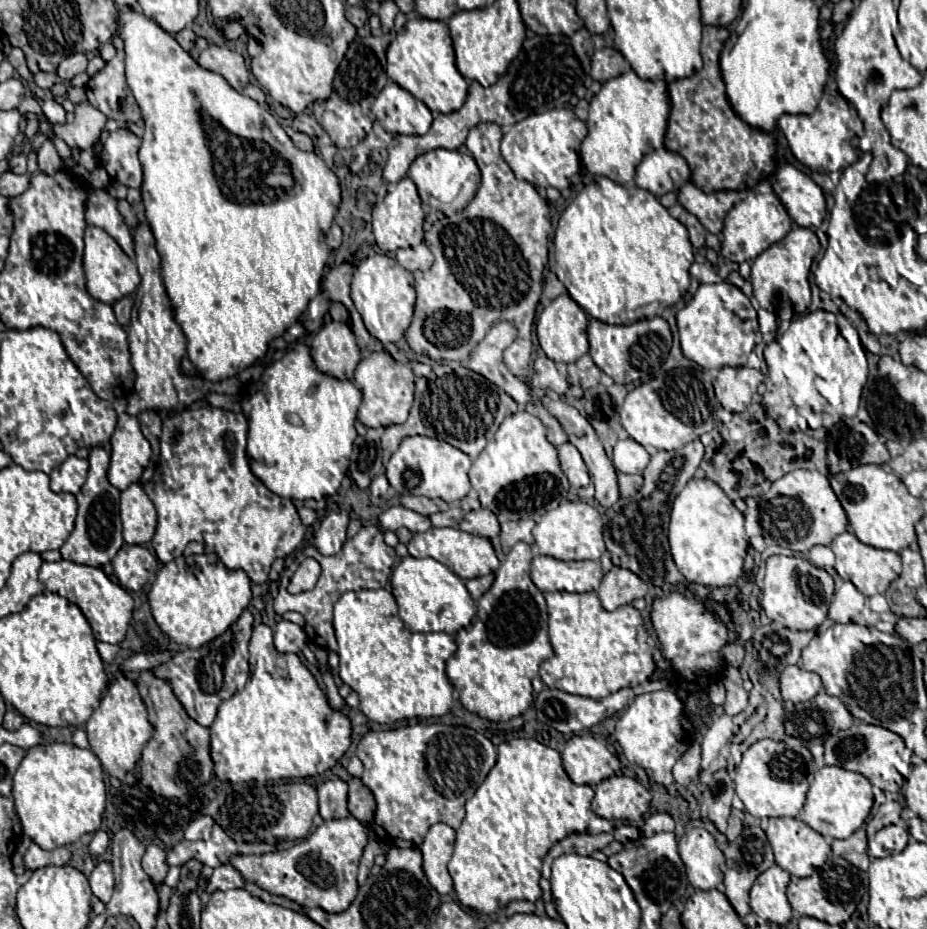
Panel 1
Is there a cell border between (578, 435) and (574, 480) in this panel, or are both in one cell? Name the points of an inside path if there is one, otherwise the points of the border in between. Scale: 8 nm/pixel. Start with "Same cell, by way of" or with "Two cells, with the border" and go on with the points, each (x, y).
Two cells, with the border (568, 441), (581, 453), (589, 474), (592, 476), (592, 482)

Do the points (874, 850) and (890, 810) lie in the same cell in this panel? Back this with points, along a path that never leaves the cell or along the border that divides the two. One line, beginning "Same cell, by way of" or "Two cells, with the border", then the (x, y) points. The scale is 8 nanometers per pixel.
Two cells, with the border (869, 836), (871, 836), (871, 834), (877, 833), (879, 830), (882, 830), (885, 826), (900, 825), (902, 823)

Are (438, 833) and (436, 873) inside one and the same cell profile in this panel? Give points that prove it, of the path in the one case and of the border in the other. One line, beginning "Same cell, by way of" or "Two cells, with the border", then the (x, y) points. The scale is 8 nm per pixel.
Same cell, by way of (435, 853)

